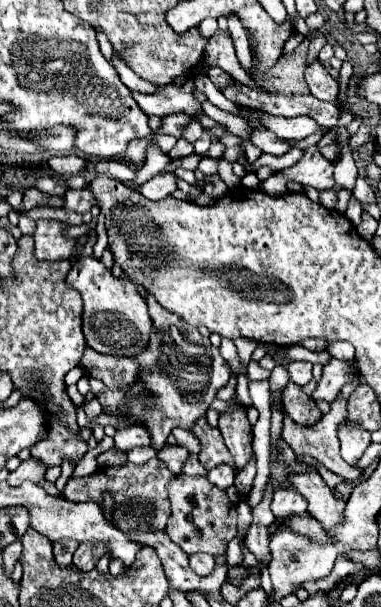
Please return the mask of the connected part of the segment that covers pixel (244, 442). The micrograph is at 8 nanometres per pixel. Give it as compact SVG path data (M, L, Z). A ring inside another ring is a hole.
M233 398L233 402L237 402L235 410L227 410L223 414L219 414L219 430L225 438L225 446L229 448L237 474L251 462L253 458L253 428L245 416L245 408L239 404L237 398Z

